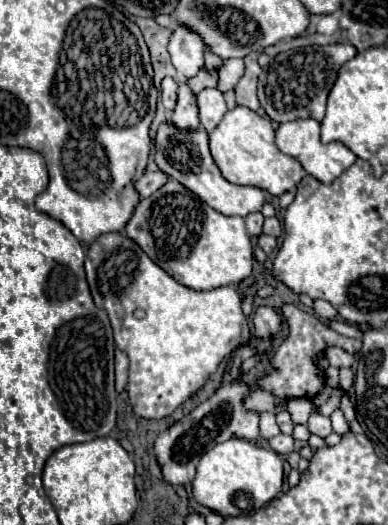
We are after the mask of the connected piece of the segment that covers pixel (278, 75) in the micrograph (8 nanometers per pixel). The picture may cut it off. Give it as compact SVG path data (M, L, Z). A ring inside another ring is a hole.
M351 44L311 46L301 50L289 50L275 56L273 66L267 68L265 86L259 88L259 102L273 122L289 122L297 118L315 118L317 122L325 116L325 102L329 90L337 78L337 68L351 60L357 50Z

